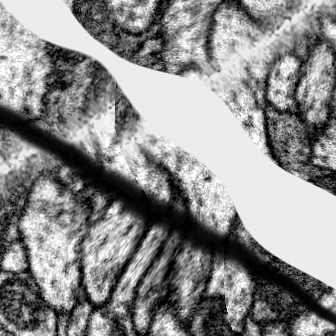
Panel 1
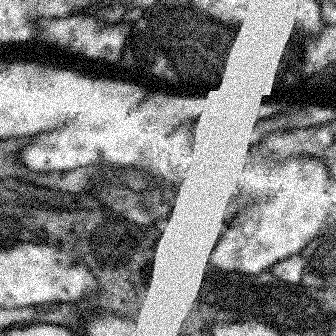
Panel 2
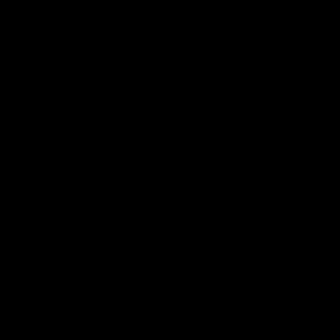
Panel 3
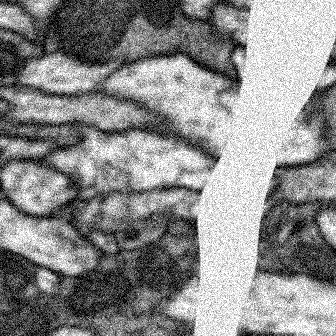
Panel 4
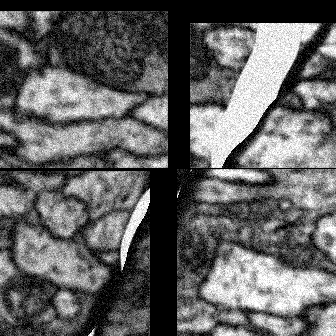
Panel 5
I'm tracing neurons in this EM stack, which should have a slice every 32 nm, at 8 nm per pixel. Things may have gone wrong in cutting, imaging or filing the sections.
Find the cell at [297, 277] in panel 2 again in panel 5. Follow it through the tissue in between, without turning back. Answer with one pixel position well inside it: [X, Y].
[67, 304]

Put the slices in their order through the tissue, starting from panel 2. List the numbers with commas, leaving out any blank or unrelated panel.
2, 1, 4, 5

